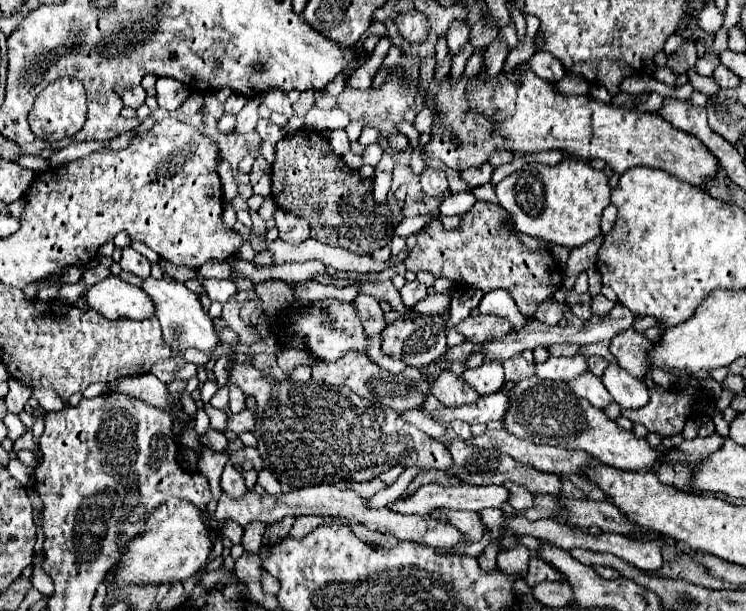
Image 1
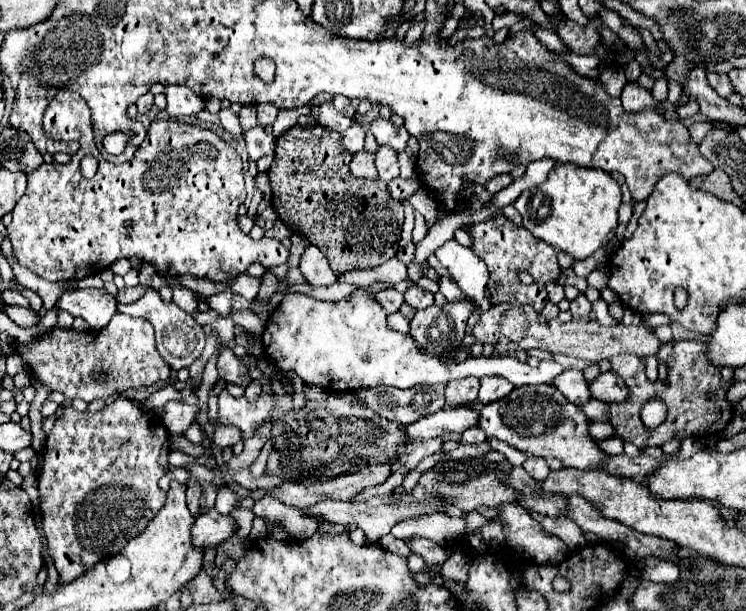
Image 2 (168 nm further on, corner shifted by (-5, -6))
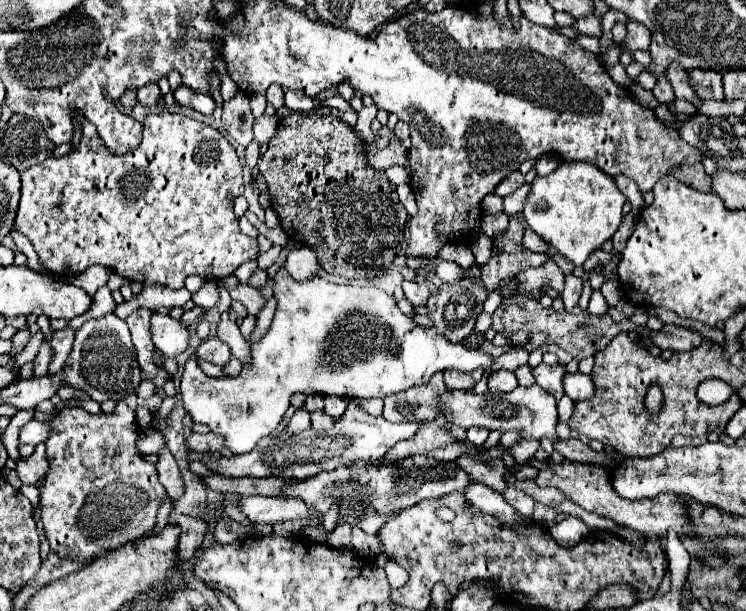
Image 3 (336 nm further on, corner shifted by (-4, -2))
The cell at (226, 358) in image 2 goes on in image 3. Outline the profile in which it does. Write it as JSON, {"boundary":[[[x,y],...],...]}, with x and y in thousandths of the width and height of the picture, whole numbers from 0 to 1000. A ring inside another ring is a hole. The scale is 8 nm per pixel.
{"boundary":[[[277,553],[267,570],[264,570],[264,586],[269,589],[280,589],[291,599],[302,599],[310,586],[310,573],[307,566],[294,556],[294,553]]]}

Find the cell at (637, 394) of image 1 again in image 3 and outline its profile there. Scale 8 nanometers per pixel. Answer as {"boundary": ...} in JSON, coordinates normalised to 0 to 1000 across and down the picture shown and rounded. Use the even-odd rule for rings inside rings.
{"boundary":[[[776,609],[755,615],[755,638],[768,658],[787,655],[787,651],[792,651],[798,645],[792,619],[784,615],[784,612],[776,612]]]}

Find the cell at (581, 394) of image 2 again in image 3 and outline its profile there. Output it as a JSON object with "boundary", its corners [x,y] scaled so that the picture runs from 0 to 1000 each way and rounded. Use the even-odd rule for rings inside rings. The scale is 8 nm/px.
{"boundary":[[[723,596],[717,602],[712,602],[712,612],[717,619],[717,625],[733,638],[739,648],[744,648],[744,655],[752,655],[755,642],[755,612],[757,612],[757,599],[733,599],[733,596]]]}

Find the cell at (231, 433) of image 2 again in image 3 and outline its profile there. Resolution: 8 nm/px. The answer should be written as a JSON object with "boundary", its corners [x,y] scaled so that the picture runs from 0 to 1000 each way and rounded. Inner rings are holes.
{"boundary":[[[256,710],[248,717],[248,730],[259,740],[288,740],[291,733],[299,730],[296,714],[280,710]]]}

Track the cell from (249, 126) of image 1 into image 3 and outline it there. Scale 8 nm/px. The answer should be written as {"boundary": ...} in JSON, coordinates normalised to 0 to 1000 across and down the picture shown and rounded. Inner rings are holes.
{"boundary":[[[363,137],[363,141],[358,144],[358,167],[366,170],[369,180],[371,180],[371,177],[379,177],[379,173],[382,173],[382,170],[379,170],[379,154],[382,154],[379,141],[374,141],[374,137]]]}

